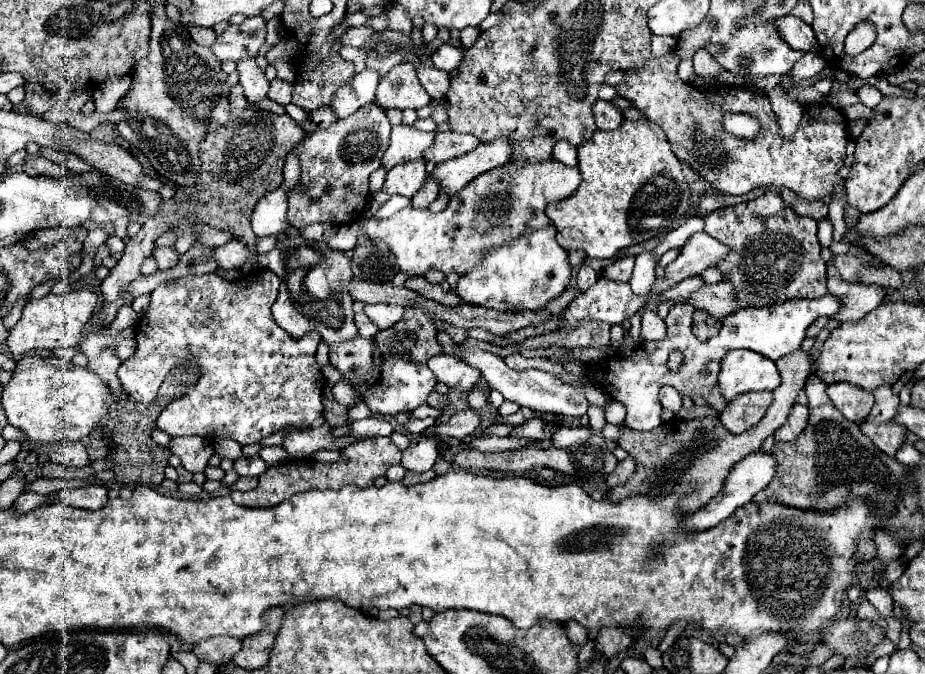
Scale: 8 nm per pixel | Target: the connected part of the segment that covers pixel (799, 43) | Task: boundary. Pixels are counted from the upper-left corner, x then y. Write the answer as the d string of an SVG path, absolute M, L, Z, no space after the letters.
M792 14L782 16L782 18L778 18L778 28L792 50L810 52L810 50L818 48L818 40L814 36L814 30L806 22L802 22L800 18L796 18Z

